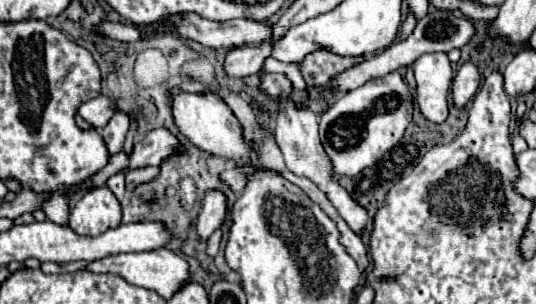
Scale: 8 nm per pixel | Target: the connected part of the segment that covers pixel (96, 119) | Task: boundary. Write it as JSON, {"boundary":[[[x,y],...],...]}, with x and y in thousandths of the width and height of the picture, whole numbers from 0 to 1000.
{"boundary":[[[185,313],[177,326],[166,326],[159,332],[151,352],[147,352],[147,378],[166,405],[174,411],[177,424],[192,424],[200,411],[200,398],[207,391],[211,378],[211,359],[215,359],[215,332],[196,319],[196,313]]]}

